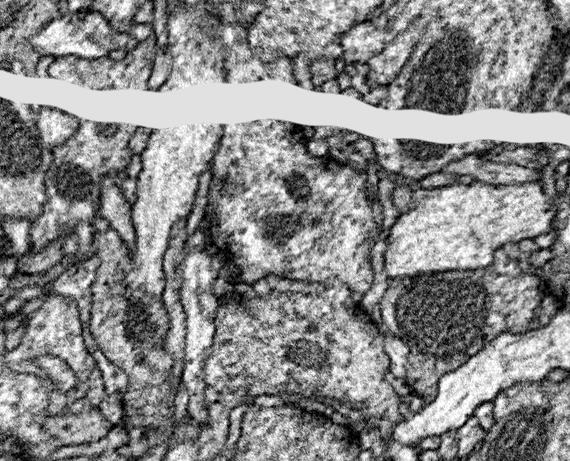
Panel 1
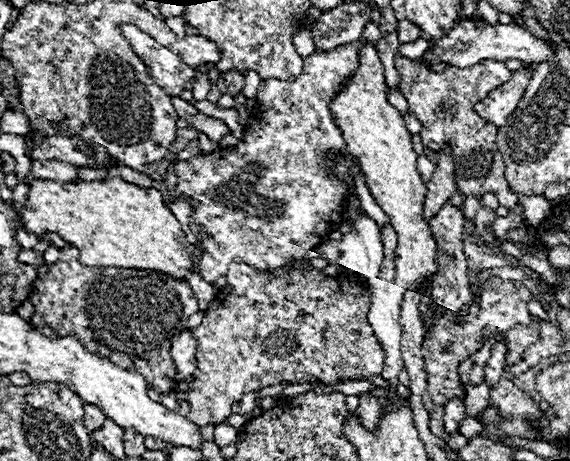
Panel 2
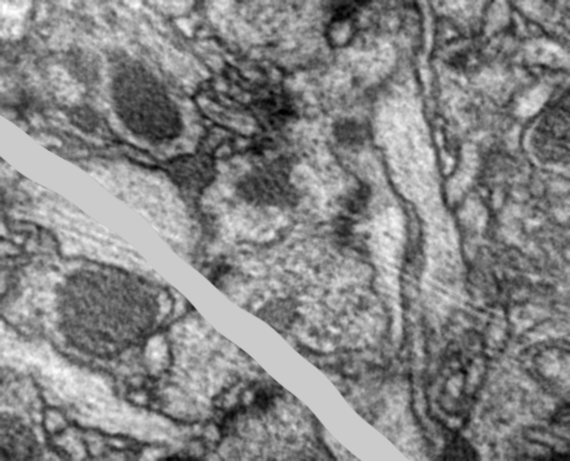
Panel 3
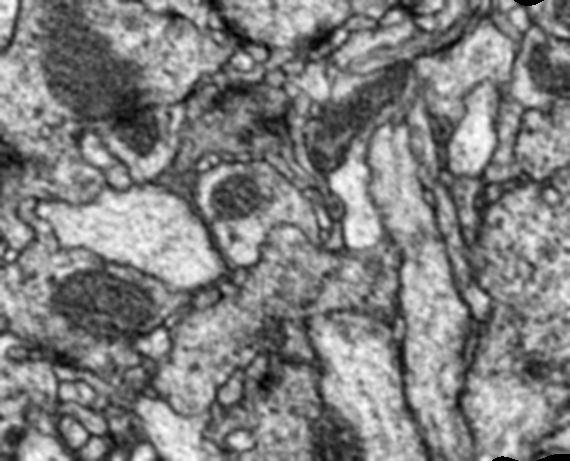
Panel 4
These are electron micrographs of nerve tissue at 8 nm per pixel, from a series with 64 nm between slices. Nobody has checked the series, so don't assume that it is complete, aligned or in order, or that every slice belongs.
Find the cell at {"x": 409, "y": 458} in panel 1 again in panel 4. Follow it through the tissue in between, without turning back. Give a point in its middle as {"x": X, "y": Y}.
{"x": 144, "y": 456}

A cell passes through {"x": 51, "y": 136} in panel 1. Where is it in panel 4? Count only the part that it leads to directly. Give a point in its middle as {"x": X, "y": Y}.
{"x": 544, "y": 68}

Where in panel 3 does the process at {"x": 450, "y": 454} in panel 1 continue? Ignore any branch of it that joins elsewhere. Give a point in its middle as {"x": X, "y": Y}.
{"x": 97, "y": 444}

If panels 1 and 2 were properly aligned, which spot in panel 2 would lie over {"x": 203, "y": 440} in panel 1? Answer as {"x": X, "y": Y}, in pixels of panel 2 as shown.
{"x": 383, "y": 428}

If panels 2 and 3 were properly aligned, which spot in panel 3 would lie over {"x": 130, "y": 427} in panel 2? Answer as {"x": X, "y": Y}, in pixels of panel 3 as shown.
{"x": 95, "y": 429}

